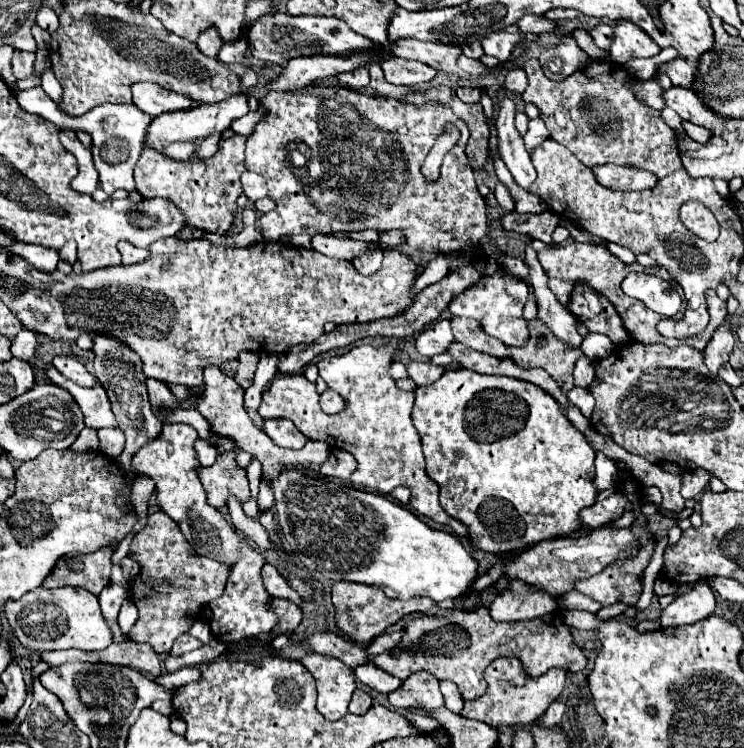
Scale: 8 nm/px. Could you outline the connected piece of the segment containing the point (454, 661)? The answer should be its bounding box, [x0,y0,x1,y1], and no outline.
[375,607,587,701]

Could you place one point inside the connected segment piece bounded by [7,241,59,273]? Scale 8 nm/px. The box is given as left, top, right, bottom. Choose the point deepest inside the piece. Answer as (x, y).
(44, 258)

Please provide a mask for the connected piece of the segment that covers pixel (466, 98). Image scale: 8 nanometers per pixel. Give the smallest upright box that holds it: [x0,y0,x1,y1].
[456,87,481,103]

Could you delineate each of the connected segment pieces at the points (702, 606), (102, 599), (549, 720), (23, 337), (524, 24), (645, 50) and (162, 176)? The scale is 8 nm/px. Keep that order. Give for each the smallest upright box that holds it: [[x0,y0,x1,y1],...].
[[661,581,717,627],[99,583,125,641],[539,701,565,727],[11,329,37,361],[517,15,559,35],[609,21,661,63],[135,135,247,235]]

